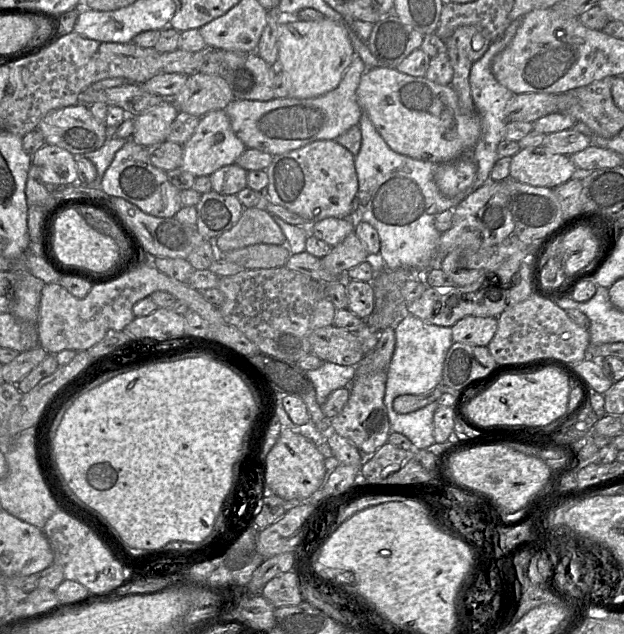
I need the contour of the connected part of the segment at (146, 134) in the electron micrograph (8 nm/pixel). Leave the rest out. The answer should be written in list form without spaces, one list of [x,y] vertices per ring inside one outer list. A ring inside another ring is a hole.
[[[164,100],[159,105],[133,117],[134,132],[132,139],[144,147],[166,141],[171,124],[178,113],[177,107],[171,100]]]

